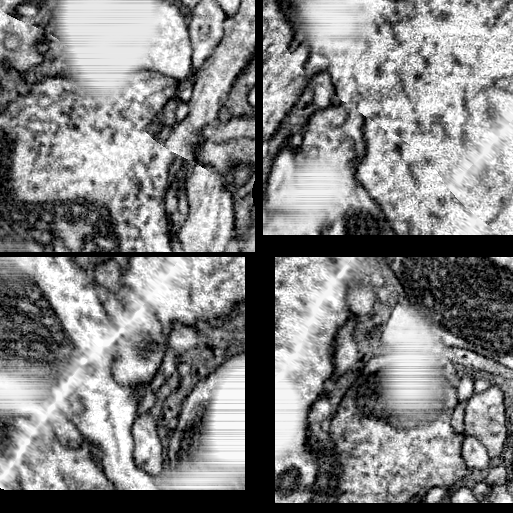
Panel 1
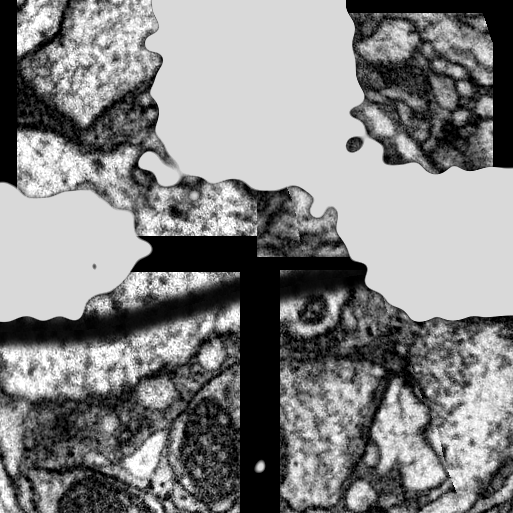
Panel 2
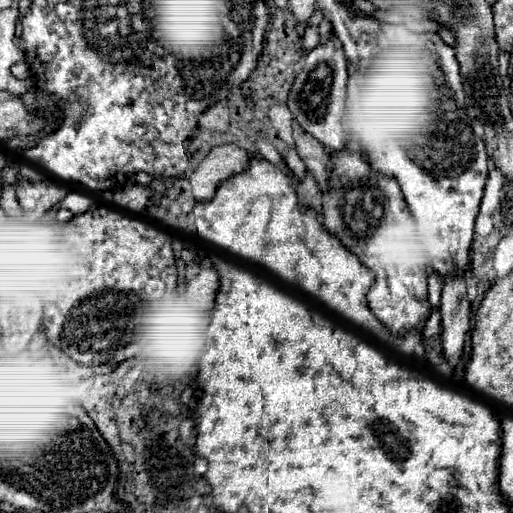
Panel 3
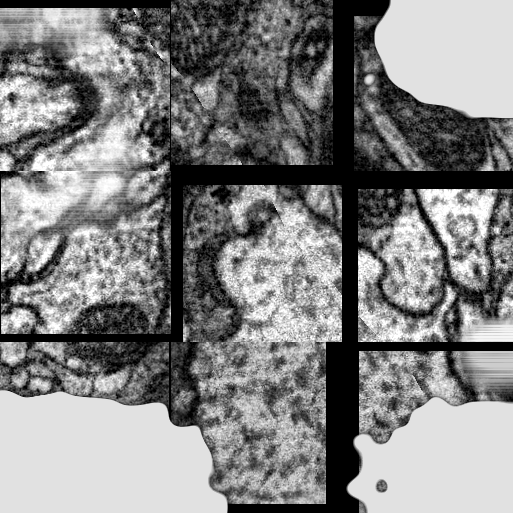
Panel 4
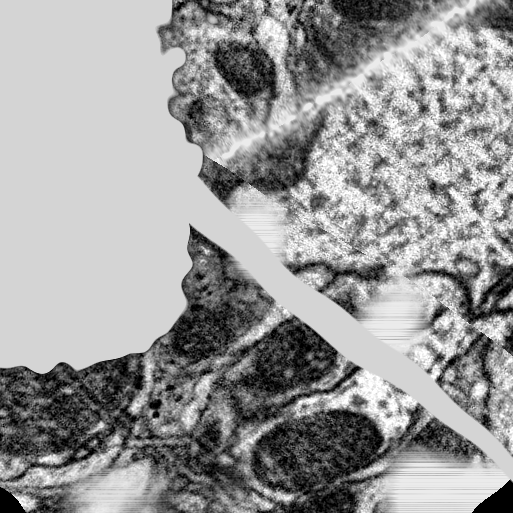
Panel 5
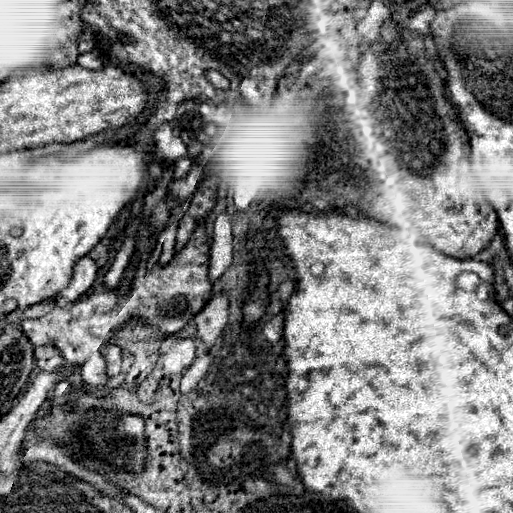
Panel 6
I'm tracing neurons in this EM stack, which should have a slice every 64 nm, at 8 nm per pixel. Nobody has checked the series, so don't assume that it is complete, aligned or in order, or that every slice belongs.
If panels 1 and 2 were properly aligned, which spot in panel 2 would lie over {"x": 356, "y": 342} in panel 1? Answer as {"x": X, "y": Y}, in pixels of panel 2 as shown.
{"x": 150, "y": 411}

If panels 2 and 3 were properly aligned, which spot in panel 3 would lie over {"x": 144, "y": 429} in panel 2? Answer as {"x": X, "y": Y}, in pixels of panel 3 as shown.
{"x": 143, "y": 388}

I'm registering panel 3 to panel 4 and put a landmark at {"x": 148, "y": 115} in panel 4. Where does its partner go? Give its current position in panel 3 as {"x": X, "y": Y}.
{"x": 133, "y": 121}

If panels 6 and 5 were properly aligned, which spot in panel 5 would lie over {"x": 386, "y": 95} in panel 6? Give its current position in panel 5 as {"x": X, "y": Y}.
{"x": 248, "y": 369}

